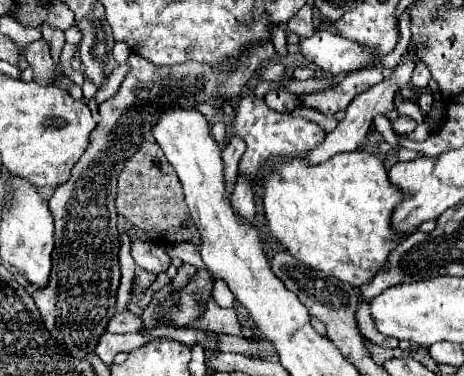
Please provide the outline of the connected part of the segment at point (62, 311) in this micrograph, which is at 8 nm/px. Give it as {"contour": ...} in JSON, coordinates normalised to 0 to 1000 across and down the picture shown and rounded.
{"contour":[[[584,112],[545,122],[545,133],[524,149],[515,165],[506,165],[502,197],[485,197],[481,186],[463,197],[463,186],[446,170],[429,165],[394,165],[377,176],[334,176],[304,154],[300,144],[278,149],[278,191],[256,234],[256,245],[226,266],[213,282],[213,309],[218,324],[209,340],[196,351],[192,394],[183,410],[166,426],[157,441],[153,473],[144,489],[123,495],[110,532],[106,532],[106,559],[119,580],[119,665],[114,665],[114,718],[106,755],[93,771],[75,771],[67,787],[88,830],[93,862],[110,883],[110,894],[144,894],[131,920],[144,926],[144,936],[157,936],[162,952],[188,957],[196,936],[205,936],[218,888],[231,872],[231,856],[248,835],[248,787],[252,787],[252,761],[256,761],[256,691],[252,691],[252,665],[256,665],[256,617],[252,617],[252,559],[248,559],[248,473],[265,457],[265,441],[291,399],[300,399],[300,378],[308,367],[325,362],[330,330],[347,314],[351,293],[369,277],[386,277],[394,287],[416,287],[420,277],[438,277],[450,266],[472,266],[472,261],[506,261],[515,255],[519,234],[532,223],[532,213],[550,197],[545,186],[563,181],[563,170],[580,160],[597,160],[601,144],[593,138],[593,122]]]}

